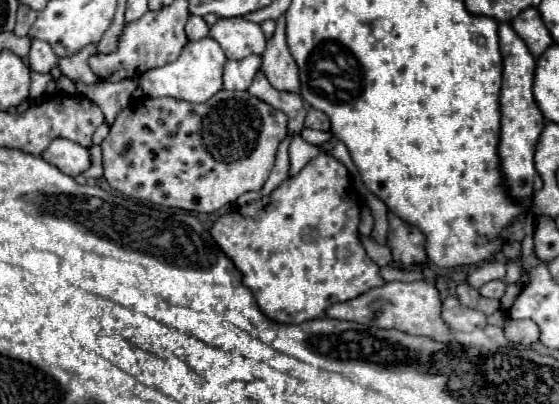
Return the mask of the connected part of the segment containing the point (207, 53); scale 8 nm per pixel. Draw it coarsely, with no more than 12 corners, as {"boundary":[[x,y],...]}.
{"boundary":[[210,36],[148,70],[148,98],[190,104],[222,90],[226,56]]}

